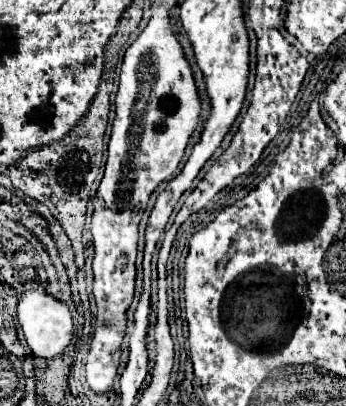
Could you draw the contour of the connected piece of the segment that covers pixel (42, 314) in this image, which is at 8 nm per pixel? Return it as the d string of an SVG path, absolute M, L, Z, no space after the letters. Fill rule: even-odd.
M26 291L22 295L22 299L18 301L18 321L24 331L26 343L30 345L30 349L36 357L54 359L54 357L62 355L74 337L74 323L72 323L72 313L70 313L68 305L54 299L48 293Z

